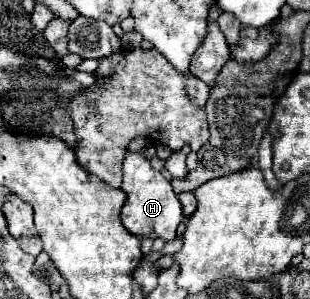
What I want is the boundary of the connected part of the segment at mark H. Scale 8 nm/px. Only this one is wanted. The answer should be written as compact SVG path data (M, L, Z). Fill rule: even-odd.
M126 152L122 174L122 190L126 192L126 202L122 206L122 224L126 230L136 236L172 240L176 236L178 224L182 222L182 206L178 196L172 192L170 182L162 176L162 172L150 166L150 160L142 152Z

